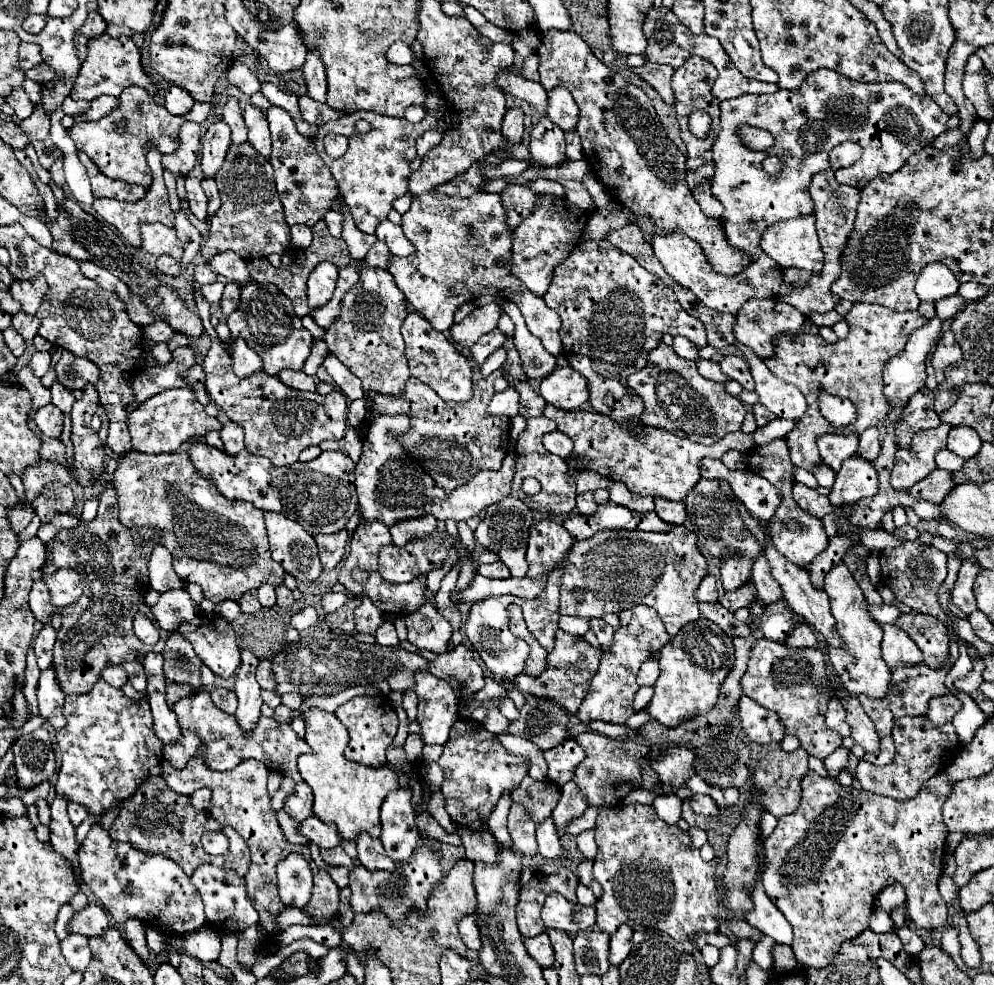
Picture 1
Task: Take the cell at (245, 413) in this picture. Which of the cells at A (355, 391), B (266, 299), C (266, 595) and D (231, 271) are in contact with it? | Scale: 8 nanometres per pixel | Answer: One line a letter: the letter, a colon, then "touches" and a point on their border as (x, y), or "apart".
A: touches (342, 393)
B: touches (268, 373)
C: apart
D: apart

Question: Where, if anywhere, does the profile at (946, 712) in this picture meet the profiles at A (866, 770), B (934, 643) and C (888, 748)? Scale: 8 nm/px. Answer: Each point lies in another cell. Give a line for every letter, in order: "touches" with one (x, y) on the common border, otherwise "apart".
A: touches (935, 723)
B: apart
C: apart

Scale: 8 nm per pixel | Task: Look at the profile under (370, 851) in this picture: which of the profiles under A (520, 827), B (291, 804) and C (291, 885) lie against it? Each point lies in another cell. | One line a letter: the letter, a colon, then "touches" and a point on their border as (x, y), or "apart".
A: apart
B: apart
C: apart

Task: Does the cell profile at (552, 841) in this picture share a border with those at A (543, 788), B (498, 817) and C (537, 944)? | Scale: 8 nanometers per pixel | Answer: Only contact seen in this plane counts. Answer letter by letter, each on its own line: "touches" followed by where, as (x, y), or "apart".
A: touches (542, 822)
B: apart
C: apart

